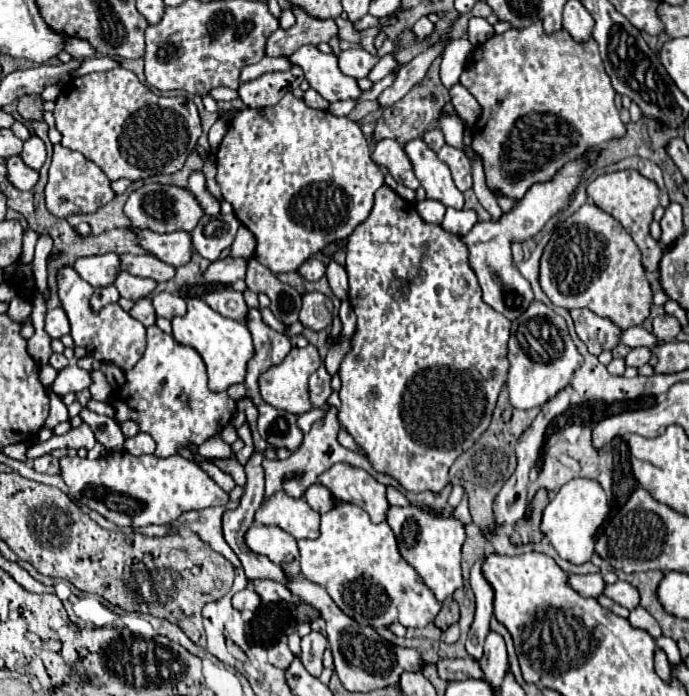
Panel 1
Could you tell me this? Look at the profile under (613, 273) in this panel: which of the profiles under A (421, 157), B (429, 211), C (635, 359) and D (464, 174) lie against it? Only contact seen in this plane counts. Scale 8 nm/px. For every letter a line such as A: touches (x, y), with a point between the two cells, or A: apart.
A: apart
B: apart
C: apart
D: apart

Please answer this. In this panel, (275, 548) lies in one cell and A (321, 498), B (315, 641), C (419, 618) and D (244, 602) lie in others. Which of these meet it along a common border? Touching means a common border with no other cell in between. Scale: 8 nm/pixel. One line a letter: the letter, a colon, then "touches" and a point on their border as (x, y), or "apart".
A: apart
B: apart
C: touches (297, 549)
D: apart

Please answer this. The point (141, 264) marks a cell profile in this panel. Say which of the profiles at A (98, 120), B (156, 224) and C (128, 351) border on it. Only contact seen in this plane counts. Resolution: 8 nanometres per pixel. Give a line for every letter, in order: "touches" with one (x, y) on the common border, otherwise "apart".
A: apart
B: apart
C: apart

